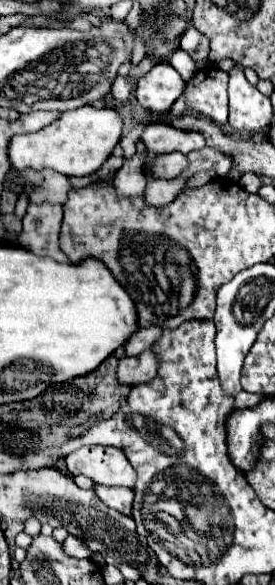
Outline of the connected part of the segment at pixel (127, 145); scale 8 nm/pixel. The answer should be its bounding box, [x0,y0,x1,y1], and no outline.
[120,127,144,159]

